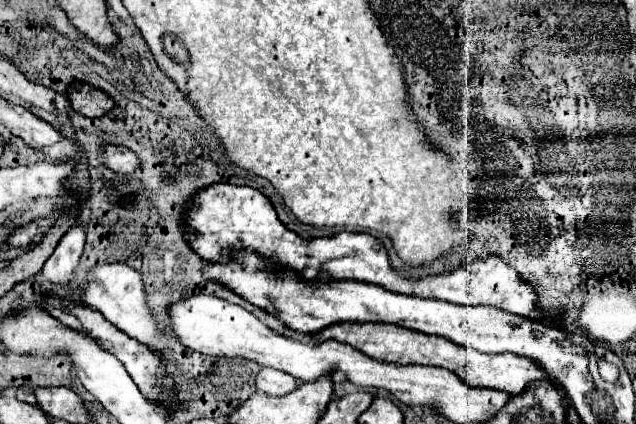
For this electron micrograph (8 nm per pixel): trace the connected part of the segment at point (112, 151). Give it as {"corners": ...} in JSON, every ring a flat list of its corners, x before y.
{"corners":[[104,145,102,147,104,153,104,163,108,169,112,169,114,173,132,173,140,167,136,153,132,153,126,147,116,147,116,145]]}

